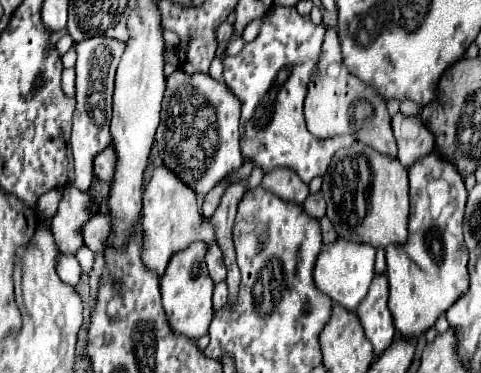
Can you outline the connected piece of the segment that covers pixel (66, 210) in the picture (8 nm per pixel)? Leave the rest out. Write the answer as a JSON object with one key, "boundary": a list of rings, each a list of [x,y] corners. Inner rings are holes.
{"boundary":[[[73,186],[63,190],[63,198],[59,202],[59,210],[51,220],[51,232],[55,236],[55,244],[61,254],[75,256],[83,246],[81,228],[91,218],[89,212],[91,196],[87,192],[79,192]]]}

